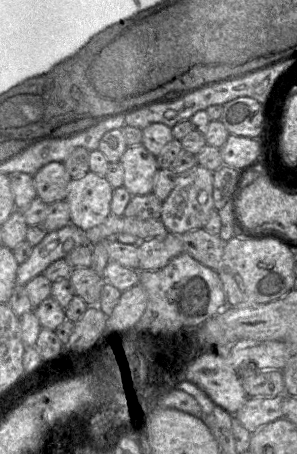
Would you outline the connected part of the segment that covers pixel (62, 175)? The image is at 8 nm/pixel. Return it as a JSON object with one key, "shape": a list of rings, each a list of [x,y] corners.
{"shape":[[[50,162],[34,175],[37,196],[48,205],[66,201],[72,177],[62,162]]]}

